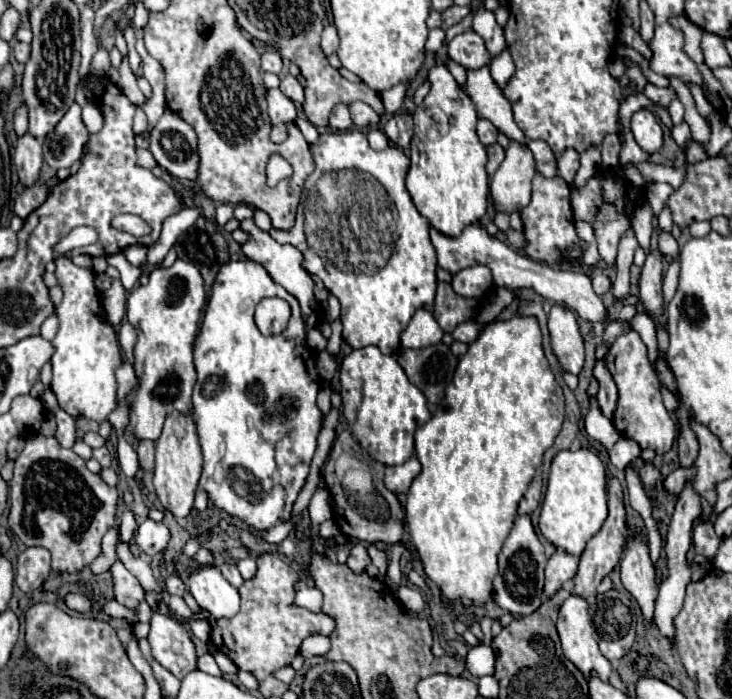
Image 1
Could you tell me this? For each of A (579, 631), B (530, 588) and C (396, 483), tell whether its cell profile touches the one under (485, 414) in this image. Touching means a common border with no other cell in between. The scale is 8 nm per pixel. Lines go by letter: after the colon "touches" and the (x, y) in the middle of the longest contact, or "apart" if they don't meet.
A: apart
B: touches (498, 556)
C: touches (418, 474)

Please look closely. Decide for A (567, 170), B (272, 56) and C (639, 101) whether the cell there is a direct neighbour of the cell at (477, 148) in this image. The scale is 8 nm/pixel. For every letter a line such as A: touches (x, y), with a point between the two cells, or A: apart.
A: apart
B: apart
C: apart

